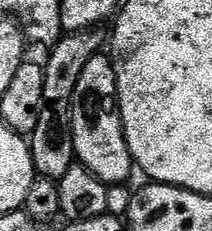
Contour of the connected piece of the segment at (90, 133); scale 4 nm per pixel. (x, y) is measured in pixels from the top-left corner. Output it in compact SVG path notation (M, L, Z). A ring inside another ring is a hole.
M99 54L84 66L80 82L76 82L76 94L72 98L72 138L77 163L83 164L100 182L108 186L122 184L133 172L136 165L128 150L128 142L118 109L118 83L113 59Z

